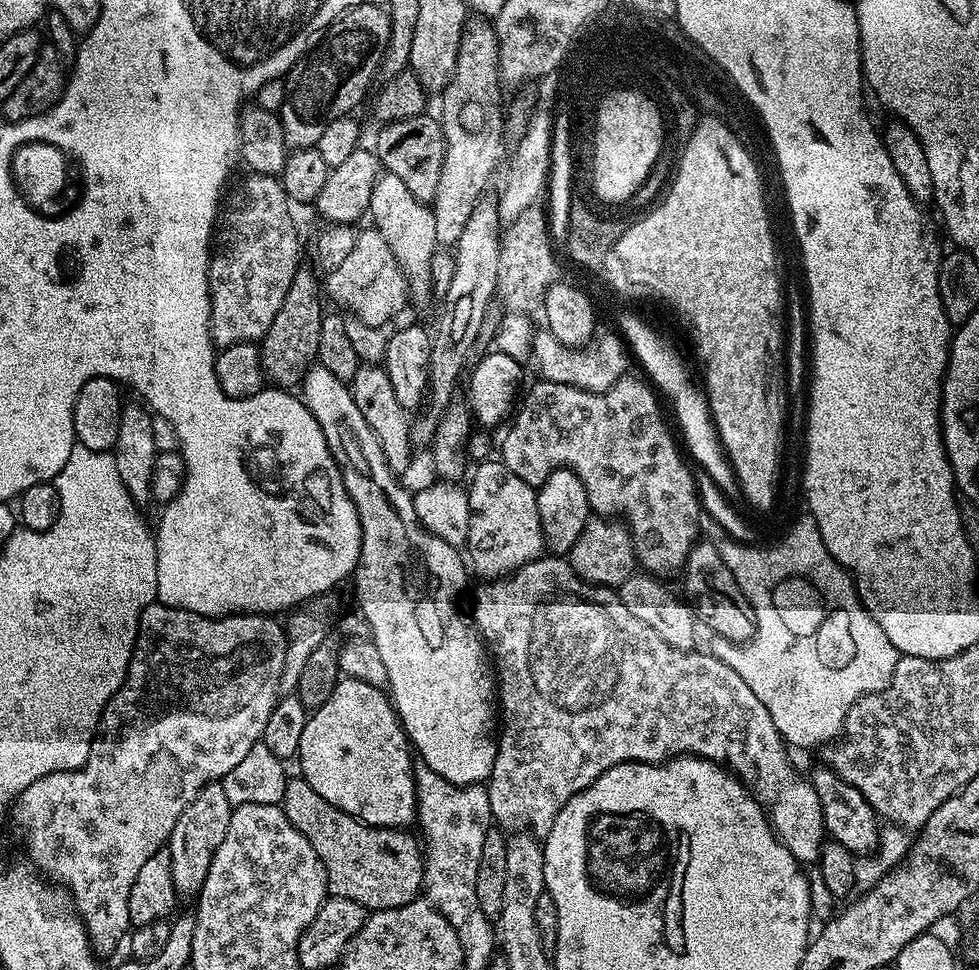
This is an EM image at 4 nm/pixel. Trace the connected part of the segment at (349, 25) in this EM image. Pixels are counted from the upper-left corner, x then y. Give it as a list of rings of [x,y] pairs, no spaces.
[[[362,2],[357,8],[351,8],[342,20],[344,29],[325,35],[292,67],[284,80],[284,101],[278,115],[289,149],[316,147],[326,126],[330,126],[334,118],[355,113],[364,95],[365,100],[369,95],[372,79],[377,79],[384,51],[390,42],[387,11],[381,5],[379,8],[376,4]]]

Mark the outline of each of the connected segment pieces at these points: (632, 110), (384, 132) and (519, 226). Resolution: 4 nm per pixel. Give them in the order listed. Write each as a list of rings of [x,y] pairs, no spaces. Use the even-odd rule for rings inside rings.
[[[634,92],[610,96],[604,108],[595,110],[596,130],[592,154],[592,186],[604,204],[626,203],[651,177],[660,144],[660,124],[656,110]]]
[[[432,115],[411,116],[385,124],[379,130],[374,151],[389,175],[402,179],[406,188],[420,201],[429,203],[436,197],[438,178],[445,158],[444,130]]]
[[[539,205],[522,210],[518,218],[511,221],[503,231],[500,243],[496,300],[509,315],[531,315],[544,299],[550,285],[560,279],[560,268],[547,226],[547,215]]]

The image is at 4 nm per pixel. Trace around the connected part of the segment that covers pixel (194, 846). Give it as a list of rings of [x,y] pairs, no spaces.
[[[220,782],[208,784],[182,810],[182,818],[174,826],[170,838],[166,842],[170,854],[170,874],[177,897],[195,898],[200,895],[202,882],[206,882],[206,874],[210,874],[210,862],[214,862],[214,854],[218,846],[222,846],[222,838],[226,838],[226,830],[230,827],[230,814],[233,806]]]

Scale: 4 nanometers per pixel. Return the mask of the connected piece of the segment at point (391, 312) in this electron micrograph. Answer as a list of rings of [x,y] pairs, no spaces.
[[[372,226],[357,235],[354,250],[350,250],[346,262],[331,269],[327,276],[329,298],[338,307],[345,308],[340,310],[355,314],[367,324],[387,325],[388,319],[398,315],[404,303],[407,305],[410,300],[404,272],[398,266],[386,238],[382,238],[382,234]]]

